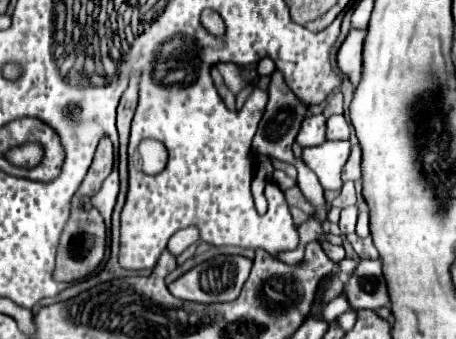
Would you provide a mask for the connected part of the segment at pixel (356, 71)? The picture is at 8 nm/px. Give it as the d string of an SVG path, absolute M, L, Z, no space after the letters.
M352 28L336 52L338 70L350 80L352 86L358 86L362 72L362 44L366 30Z

